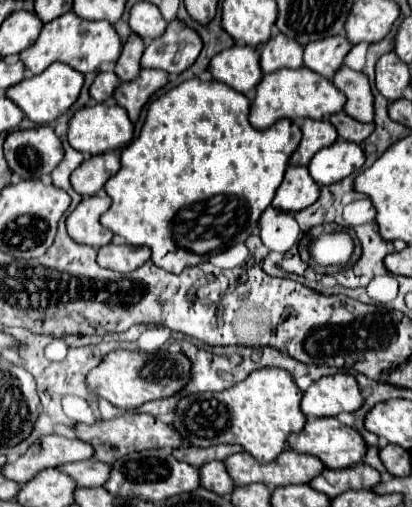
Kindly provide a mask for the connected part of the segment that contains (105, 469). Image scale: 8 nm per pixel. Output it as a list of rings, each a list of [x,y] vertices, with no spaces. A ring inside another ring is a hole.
[[[81,460],[81,462],[71,462],[65,466],[57,466],[57,470],[69,474],[77,482],[79,488],[83,486],[103,486],[105,480],[109,478],[109,464],[101,464],[97,460]]]

